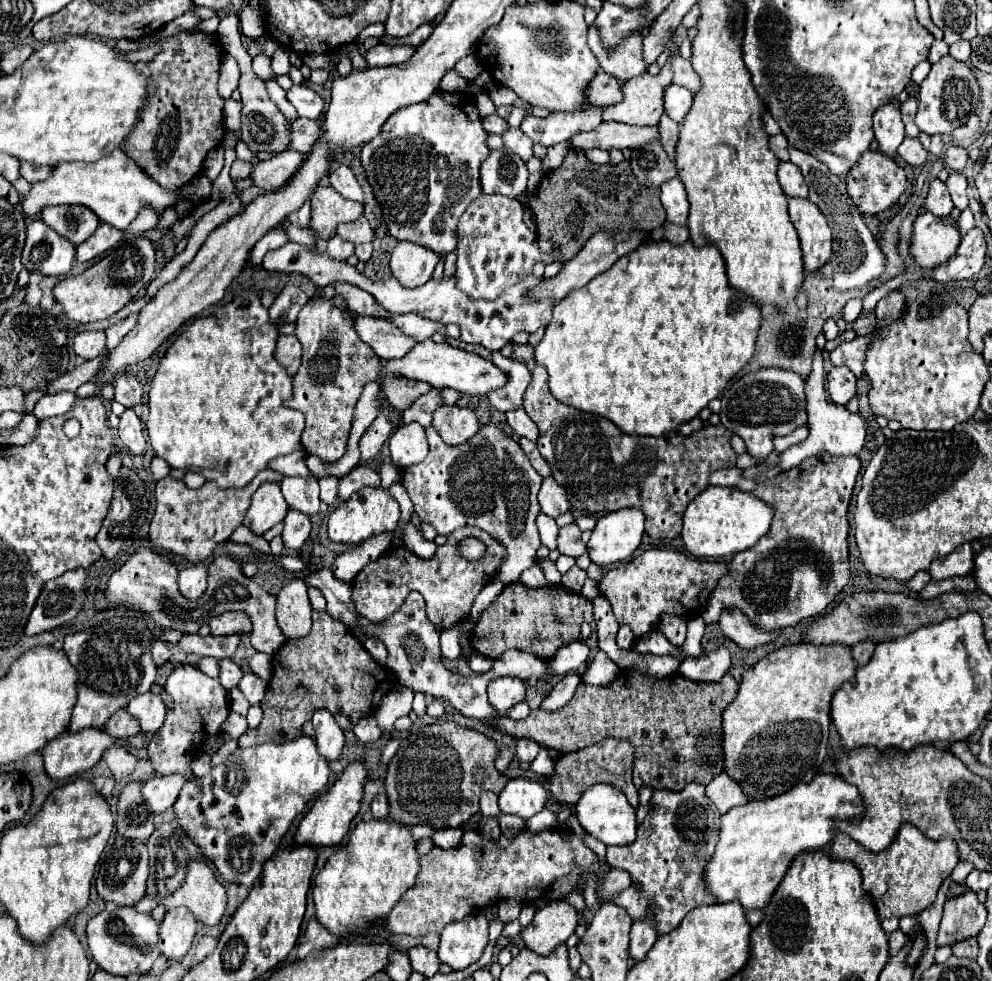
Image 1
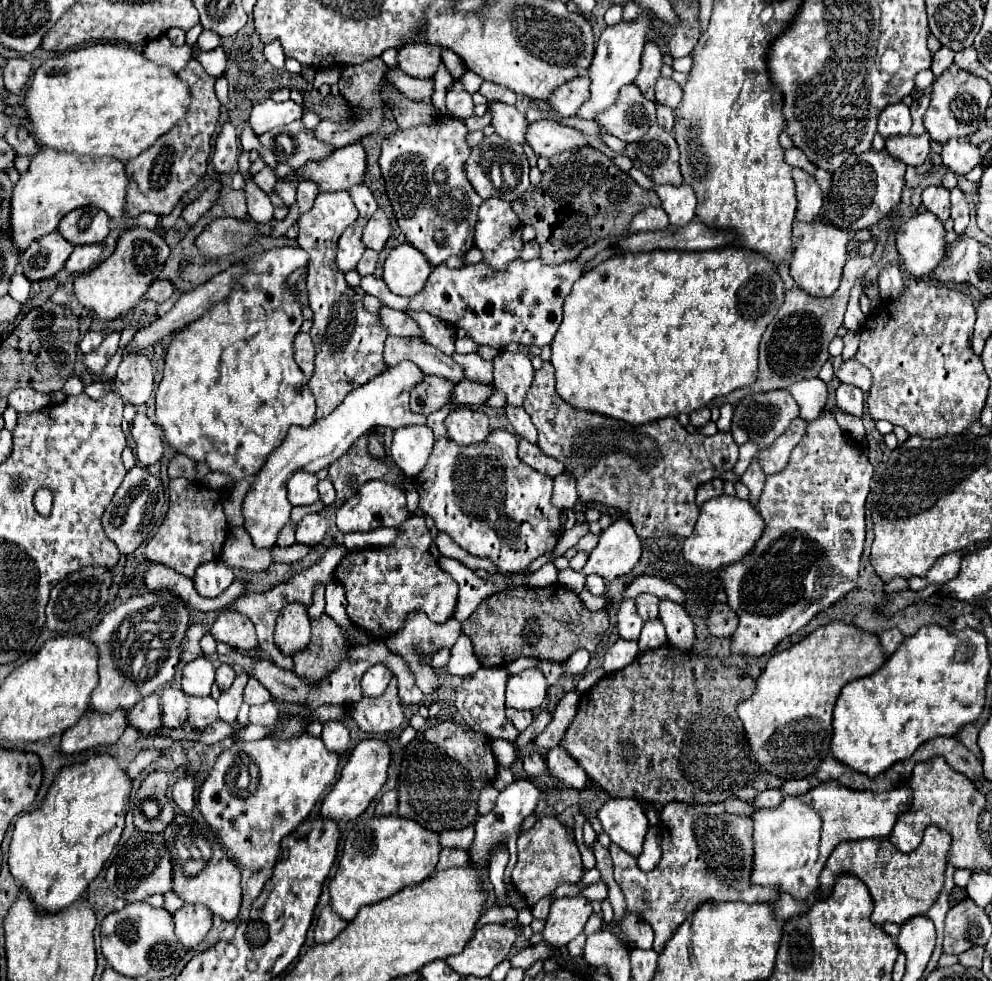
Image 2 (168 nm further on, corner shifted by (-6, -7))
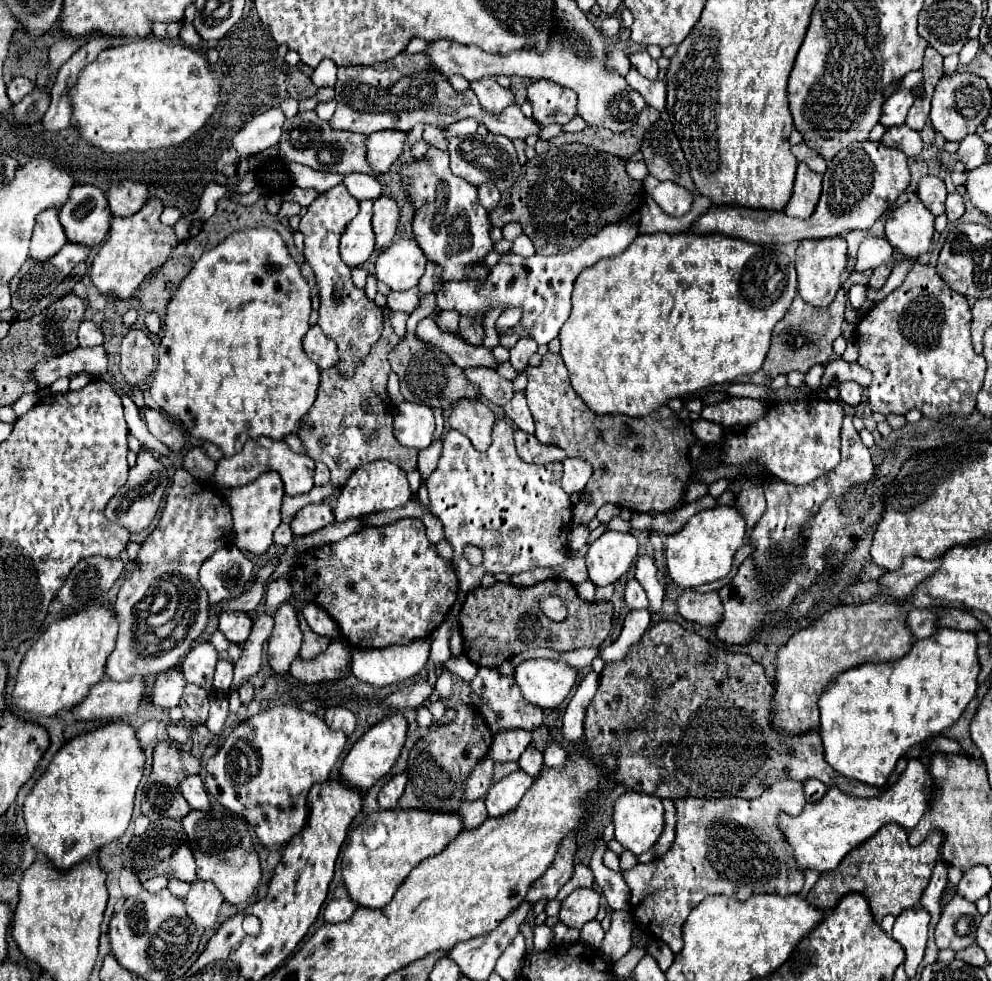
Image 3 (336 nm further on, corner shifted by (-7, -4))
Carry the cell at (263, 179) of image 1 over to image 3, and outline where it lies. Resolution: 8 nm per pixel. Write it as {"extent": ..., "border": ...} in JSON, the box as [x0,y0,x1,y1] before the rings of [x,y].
{"extent":[366,131,406,175],"border":[[[376,131],[366,137],[366,157],[378,175],[386,173],[390,165],[398,159],[404,141],[406,141],[404,131]]]}

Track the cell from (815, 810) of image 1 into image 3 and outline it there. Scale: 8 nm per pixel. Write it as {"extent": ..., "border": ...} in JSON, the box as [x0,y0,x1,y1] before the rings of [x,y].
{"extent":[778,759,934,873],"border":[[[910,759],[906,771],[884,795],[862,799],[862,797],[850,797],[840,789],[830,787],[820,801],[806,803],[800,815],[792,817],[788,813],[780,813],[778,829],[786,845],[792,849],[798,871],[806,873],[808,869],[814,869],[818,873],[826,873],[836,869],[846,853],[850,853],[856,845],[870,839],[880,827],[896,823],[906,831],[914,829],[920,817],[924,815],[924,809],[928,807],[932,791],[934,781],[928,769],[922,765],[922,761]]]}

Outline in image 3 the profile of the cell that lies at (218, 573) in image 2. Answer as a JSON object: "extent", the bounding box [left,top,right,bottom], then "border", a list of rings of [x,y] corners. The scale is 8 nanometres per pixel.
{"extent":[200,547,252,603],"border":[[[236,547],[218,549],[200,567],[200,583],[208,591],[210,603],[238,597],[252,575],[252,561]]]}

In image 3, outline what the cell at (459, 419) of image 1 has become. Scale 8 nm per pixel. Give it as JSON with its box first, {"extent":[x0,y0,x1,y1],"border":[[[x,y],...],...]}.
{"extent":[448,399,494,451],"border":[[[462,399],[448,417],[450,427],[464,433],[478,451],[488,449],[494,421],[494,413],[478,399]]]}

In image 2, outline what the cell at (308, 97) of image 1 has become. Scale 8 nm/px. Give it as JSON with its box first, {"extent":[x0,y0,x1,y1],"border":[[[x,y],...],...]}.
{"extent":[249,98,303,136],"border":[[[269,98],[269,100],[263,100],[253,106],[249,126],[255,132],[255,136],[261,136],[281,124],[289,124],[293,120],[299,120],[301,116],[303,116],[303,108],[299,104],[295,104],[293,100],[277,104]]]}

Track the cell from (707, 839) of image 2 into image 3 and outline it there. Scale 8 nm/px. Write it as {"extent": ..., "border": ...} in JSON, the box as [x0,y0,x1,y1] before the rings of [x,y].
{"extent":[622,779,806,953],"border":[[[788,779],[788,781],[778,781],[778,783],[770,785],[760,797],[750,799],[750,801],[748,801],[748,799],[738,799],[738,797],[724,797],[724,799],[694,799],[694,797],[688,797],[688,799],[676,799],[676,801],[674,801],[674,807],[676,807],[676,839],[674,839],[674,843],[670,845],[670,849],[668,849],[662,857],[656,857],[656,859],[650,861],[650,863],[636,865],[636,867],[632,867],[632,869],[628,869],[628,871],[622,871],[622,877],[624,877],[624,881],[626,881],[628,887],[630,887],[630,909],[632,909],[634,917],[636,917],[638,925],[640,925],[644,931],[648,931],[648,933],[656,935],[658,939],[662,939],[662,941],[672,949],[672,953],[678,953],[678,951],[682,949],[682,925],[684,925],[686,917],[688,917],[690,911],[692,911],[700,901],[704,901],[708,895],[726,895],[726,897],[734,897],[734,899],[740,899],[740,901],[742,901],[742,899],[748,899],[748,897],[754,895],[754,893],[780,893],[780,895],[798,893],[798,891],[802,889],[802,885],[804,885],[804,877],[802,877],[802,873],[796,871],[796,865],[794,865],[794,859],[792,859],[792,851],[788,849],[788,845],[784,843],[784,839],[782,839],[782,835],[780,835],[780,831],[778,831],[776,815],[778,815],[780,811],[784,811],[784,813],[788,813],[788,815],[798,815],[798,813],[802,811],[804,803],[806,803],[806,799],[804,799],[804,795],[802,795],[802,783],[800,783],[800,781],[790,781],[790,779]]]}

